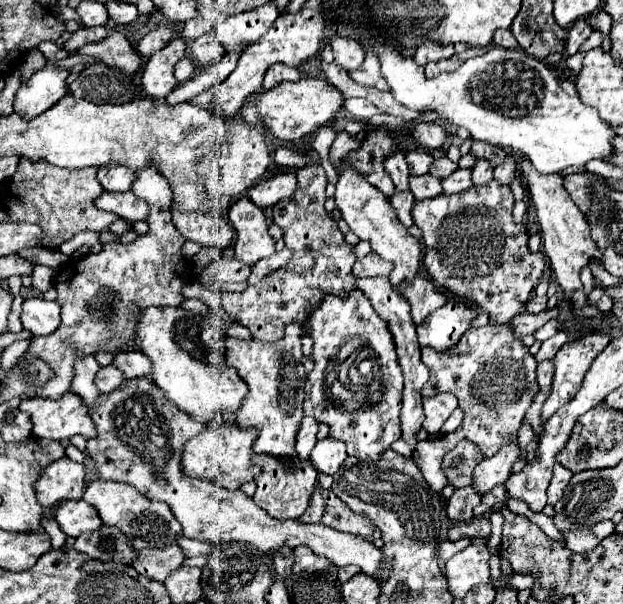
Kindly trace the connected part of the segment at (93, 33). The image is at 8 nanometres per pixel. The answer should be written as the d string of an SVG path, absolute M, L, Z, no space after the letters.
M99 26L97 28L81 28L81 30L77 30L69 36L69 40L63 44L63 48L67 52L77 52L79 46L83 46L87 42L97 42L97 38L103 38L103 36L107 36L105 26L101 26L101 28Z

